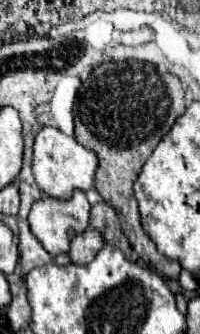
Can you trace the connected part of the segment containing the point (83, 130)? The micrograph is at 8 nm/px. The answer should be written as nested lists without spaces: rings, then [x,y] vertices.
[[[106,61],[94,67],[88,75],[82,77],[82,87],[74,105],[76,141],[94,151],[100,159],[94,185],[96,191],[116,209],[122,231],[138,257],[168,279],[178,279],[182,267],[178,261],[162,257],[150,237],[144,233],[132,185],[138,179],[146,159],[152,155],[154,147],[172,129],[172,123],[184,113],[184,109],[184,87],[180,79],[170,73],[160,73],[154,65],[140,61]]]

